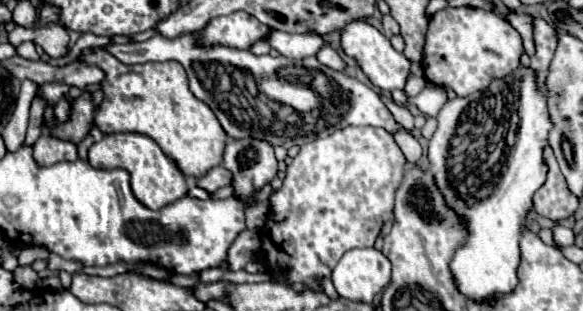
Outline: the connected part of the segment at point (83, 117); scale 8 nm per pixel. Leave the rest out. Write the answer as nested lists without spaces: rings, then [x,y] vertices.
[[[81,92],[81,96],[71,102],[71,116],[67,122],[59,122],[55,116],[51,120],[43,118],[41,128],[45,128],[53,138],[79,144],[93,128],[95,110],[97,106],[91,100],[91,92]]]

